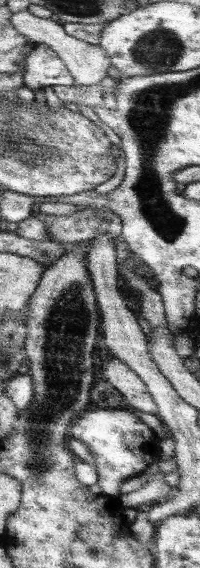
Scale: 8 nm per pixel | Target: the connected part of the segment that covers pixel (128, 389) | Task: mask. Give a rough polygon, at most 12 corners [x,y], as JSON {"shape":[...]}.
{"shape":[[114,358],[103,366],[106,382],[125,405],[158,413],[144,381]]}

